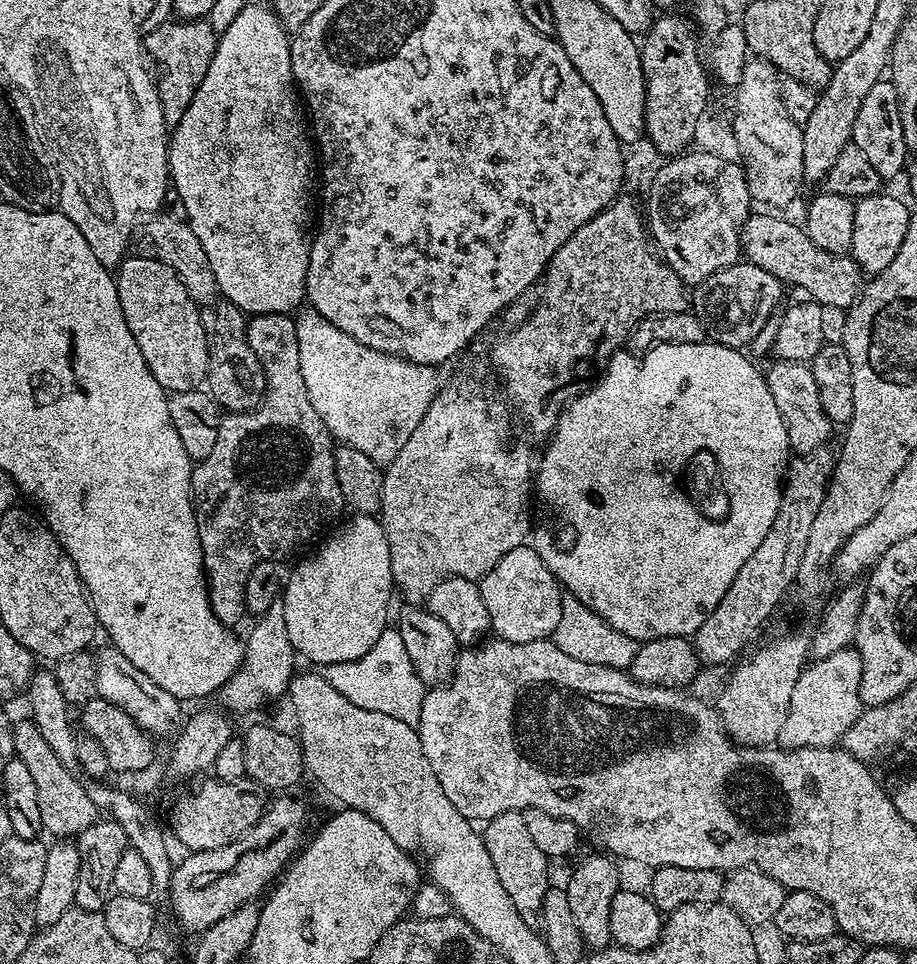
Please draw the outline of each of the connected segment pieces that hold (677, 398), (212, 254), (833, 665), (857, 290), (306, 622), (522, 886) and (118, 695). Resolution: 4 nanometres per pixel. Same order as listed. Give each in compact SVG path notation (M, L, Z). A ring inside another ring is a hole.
M711 342L660 344L657 348L643 353L641 360L644 361L641 364L635 359L639 360L628 350L613 354L599 377L600 384L593 383L587 390L581 391L580 395L560 413L560 419L557 420L556 427L547 441L548 449L540 460L540 468L538 464L534 472L535 495L540 495L540 500L548 513L540 524L544 532L538 533L537 536L535 533L530 544L536 549L542 562L546 562L546 566L560 583L561 589L578 598L578 602L582 602L590 610L594 610L594 614L598 614L598 618L614 626L614 630L634 638L637 642L667 636L692 638L702 626L702 622L706 622L706 618L714 614L714 606L722 602L726 590L730 590L730 582L738 578L738 570L742 570L742 565L749 560L750 554L758 550L762 538L766 538L766 530L774 526L790 459L788 435L782 414L778 414L778 405L770 395L765 373L761 369L759 372L756 369L759 367L741 349L727 348ZM702 448L712 448L712 453L720 456L724 476L728 476L732 504L724 500L724 492L720 492L720 480L704 480L704 468L700 468L699 472L696 472L696 467L692 468L692 464L704 464L704 456L689 456L689 453L693 450L700 451Z
M249 2L234 18L234 22L231 22L224 32L219 33L214 58L210 62L210 70L206 70L206 78L202 78L186 114L182 114L182 122L175 124L174 131L171 133L168 145L168 171L171 187L180 195L180 204L184 207L183 215L186 217L186 222L194 230L198 242L202 242L202 250L206 250L206 258L210 258L210 270L214 270L219 295L234 306L238 306L241 312L252 316L279 312L295 313L301 307L299 304L303 305L306 300L304 287L312 249L310 229L314 224L314 184L312 188L314 144L306 127L305 113L298 103L298 89L292 78L290 36L267 3Z
M849 646L821 660L812 660L794 682L786 722L776 744L781 748L831 748L843 741L846 730L860 717L860 682L862 658Z
M776 214L764 215L768 216L749 215L748 221L742 226L740 243L747 263L762 266L762 270L774 274L785 285L805 288L807 295L825 309L851 308L862 291L862 273L851 255L830 254L814 246L799 223L779 220Z
M372 514L351 518L345 519L313 556L306 557L289 576L287 573L282 588L286 630L292 647L316 666L362 658L389 623L388 607L392 604L394 585L384 527Z
M517 810L498 814L483 825L484 845L490 854L490 862L494 862L494 870L498 870L498 882L502 882L502 890L510 894L510 902L514 902L514 910L522 914L522 918L532 922L544 911L544 895L548 893L548 864L550 858L538 850L526 830L526 818L523 811Z
M105 646L105 648L95 649L94 655L96 657L96 694L99 699L126 710L126 714L130 714L136 720L136 725L153 737L159 738L172 731L175 733L181 727L182 701L174 694L162 690L158 682L146 678L146 674L142 674L142 670L138 670L138 666L134 666L134 662L126 658L126 654L122 654L117 648Z

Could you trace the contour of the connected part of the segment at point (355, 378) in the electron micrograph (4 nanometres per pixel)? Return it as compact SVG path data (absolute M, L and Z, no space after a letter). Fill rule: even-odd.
M304 311L295 321L298 366L302 366L302 382L306 382L310 406L318 410L318 418L322 418L333 441L345 448L362 450L366 458L386 466L406 438L414 434L426 410L430 410L430 402L434 402L438 391L437 369L362 346L362 342L350 338L318 313Z

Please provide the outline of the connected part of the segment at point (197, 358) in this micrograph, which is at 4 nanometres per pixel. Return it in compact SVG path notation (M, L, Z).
M128 254L115 269L114 279L126 326L130 326L134 342L138 342L150 374L158 378L169 394L200 388L208 379L206 334L202 330L200 308L186 294L186 286L178 282L174 270L154 258Z

